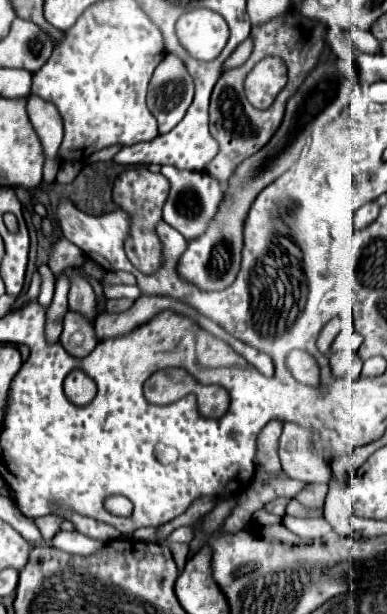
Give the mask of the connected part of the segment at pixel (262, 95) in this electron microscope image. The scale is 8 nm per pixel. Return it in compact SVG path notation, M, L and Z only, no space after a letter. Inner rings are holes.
M269 56L257 62L257 66L245 78L245 96L255 108L265 110L273 104L275 96L283 90L285 84L287 84L285 62L281 58Z

